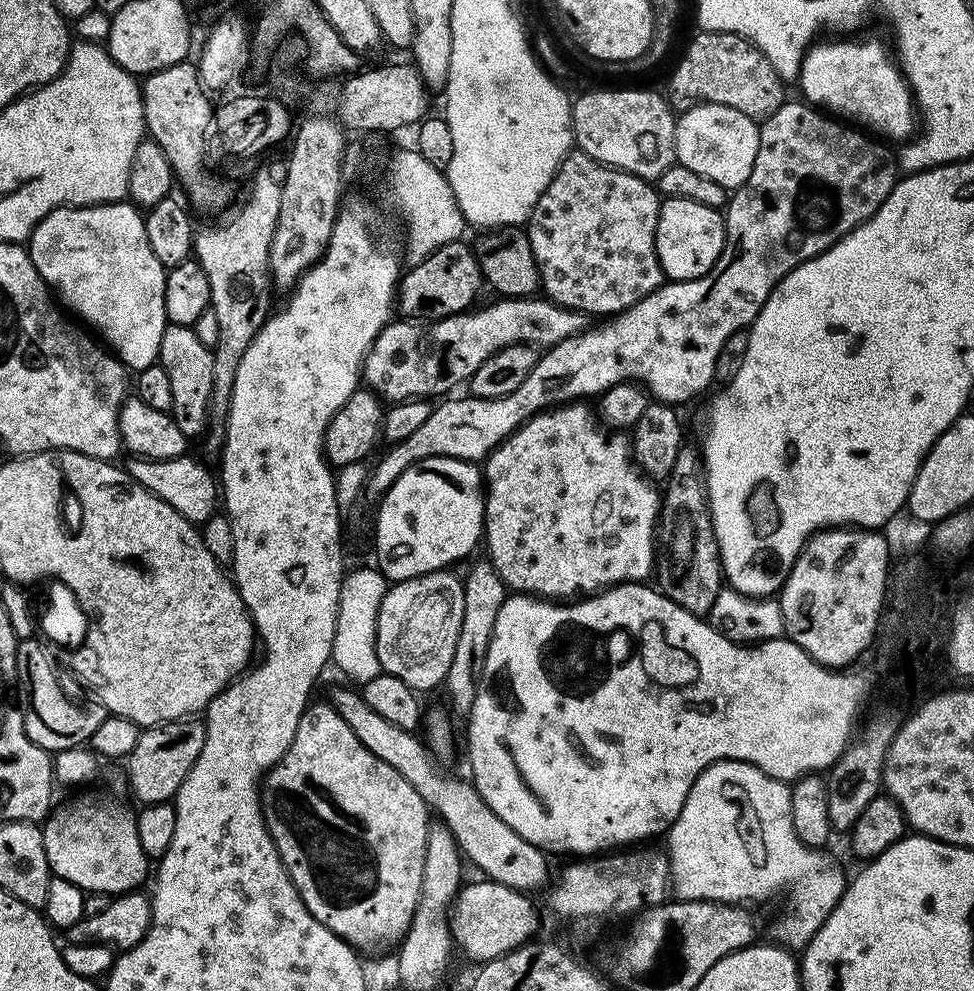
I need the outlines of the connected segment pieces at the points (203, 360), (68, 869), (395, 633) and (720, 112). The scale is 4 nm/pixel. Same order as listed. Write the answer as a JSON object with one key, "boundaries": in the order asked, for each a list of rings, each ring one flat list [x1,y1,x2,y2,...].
{"boundaries":[[[168,324,162,334,160,365,170,378,170,395,174,398,171,414,178,422,178,430,190,438,203,437,210,424,212,387,214,386,214,358,212,349,202,346,195,327]],[[123,771,114,772,104,794,78,798,66,806,55,807,49,813,42,826,43,846,47,864,57,879,74,882,86,892,106,893,109,896,133,892,142,886,140,884,150,874,150,860,138,840,137,815,128,808,125,798,128,798,127,775]],[[441,570,439,572,431,572,430,574,422,574,421,576,415,576,409,580,398,580,395,581,389,587,382,598,381,609,378,610,377,618,377,656,378,662,380,663,381,669,387,675,393,676,394,678,402,678,402,682,406,682,406,686,410,686,418,694,425,694,431,688,440,688,443,685,445,678,448,677,448,671,450,670,450,661,454,658,454,645,458,643,458,630,462,630,462,606,464,605,464,581,458,575,455,576,455,571,452,570]],[[701,102,679,113,676,121,676,160,706,178,714,178,714,182,724,188,735,190,744,185,746,178,750,178,750,170,754,170,759,137,757,121,746,114,730,110,730,106]]]}

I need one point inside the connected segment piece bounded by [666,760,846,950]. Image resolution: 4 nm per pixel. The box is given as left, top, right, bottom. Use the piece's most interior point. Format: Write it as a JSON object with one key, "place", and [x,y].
{"place":[733,841]}

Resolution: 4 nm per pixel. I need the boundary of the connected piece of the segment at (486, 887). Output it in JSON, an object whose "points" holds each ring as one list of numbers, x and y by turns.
{"points":[[487,878,479,879,461,887,456,903,452,905,450,921,455,947,460,947,472,960,487,962,529,943,540,928,540,916,525,893]]}

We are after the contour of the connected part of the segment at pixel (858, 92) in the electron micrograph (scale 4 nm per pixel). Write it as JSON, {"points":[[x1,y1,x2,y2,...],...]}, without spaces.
{"points":[[872,36,866,37,865,40,852,40,856,38,836,39,840,40,828,40,825,42,825,44,820,44,821,42,813,43,811,47,809,47,808,51,804,53,804,61,800,63,800,79,798,81,798,87,800,87,802,91,804,91,803,99,813,106,819,106,821,109,827,110,829,113,831,113,833,117,839,118,841,121,851,122,853,125,856,126,863,126,865,129,867,129,869,133,875,134,877,137,883,138,885,141,907,141,909,137,911,137,913,133,917,131,918,109,912,99,912,89,908,87,908,82,907,80,905,80,904,74,900,70,899,63,897,63,897,61,894,59,893,53,890,51,889,45,887,48,887,46,884,45,882,41,875,40,875,38]]}

